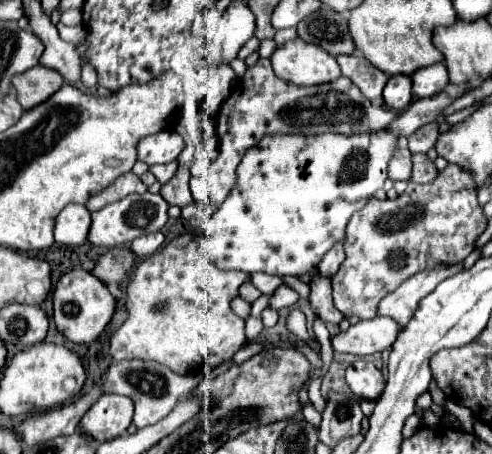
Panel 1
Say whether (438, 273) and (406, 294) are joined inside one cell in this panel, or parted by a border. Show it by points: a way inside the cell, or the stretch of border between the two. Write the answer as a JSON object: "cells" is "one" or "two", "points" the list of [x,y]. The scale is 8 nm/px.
{"cells":"one","points":[[423,289]]}

